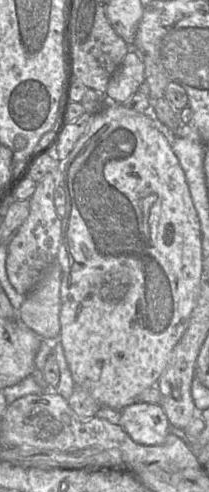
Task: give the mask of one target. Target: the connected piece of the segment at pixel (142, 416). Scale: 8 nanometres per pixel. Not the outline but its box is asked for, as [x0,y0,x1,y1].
[120,402,171,446]

